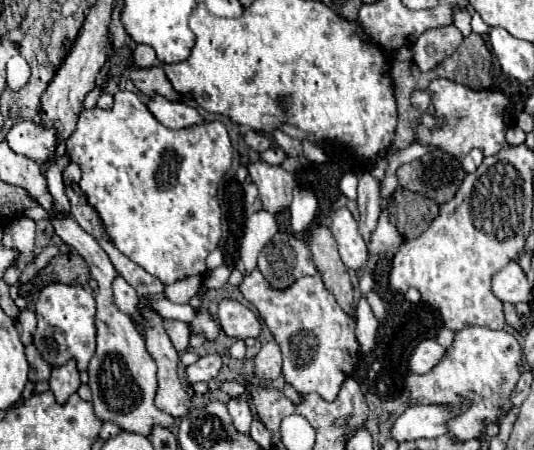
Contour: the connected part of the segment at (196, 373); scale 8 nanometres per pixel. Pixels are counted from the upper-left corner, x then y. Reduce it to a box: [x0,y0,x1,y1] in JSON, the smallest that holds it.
[185,355,223,383]

